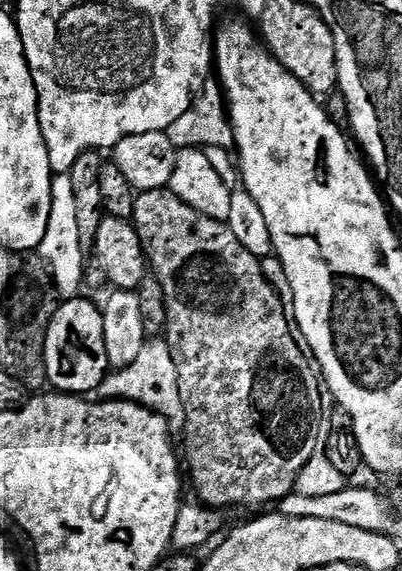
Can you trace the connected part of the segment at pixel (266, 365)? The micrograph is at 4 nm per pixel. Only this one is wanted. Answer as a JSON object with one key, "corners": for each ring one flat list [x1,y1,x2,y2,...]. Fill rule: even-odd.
{"corners":[[169,188,139,193,135,198,135,210,131,221,143,244,143,254,147,256,150,272,161,283,161,291,165,291,165,307,167,308,165,340,173,355,173,363,177,367,177,391,181,391,181,407,185,407,185,423,181,430,181,436,183,436,181,453,185,458,186,472,187,469,191,472,190,488,191,485,195,488,196,495,200,497,196,498,204,506,216,511,227,511,230,505,267,505,270,501,272,503,282,501,290,493,295,492,295,481,299,478,299,472,321,448,319,412,323,409,324,397,321,392,320,374,293,328,288,306,283,304,282,296,272,287,263,273,262,260,254,257,249,251,245,251,245,247,241,247,237,235,233,235,227,222,209,219,209,215,201,215,201,211,183,202]]}

